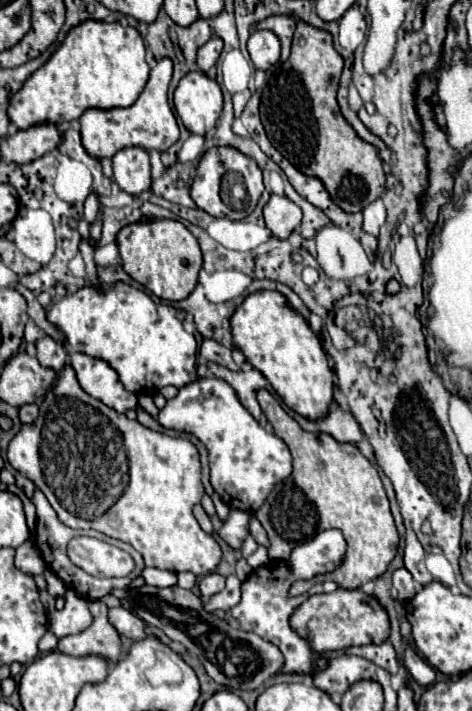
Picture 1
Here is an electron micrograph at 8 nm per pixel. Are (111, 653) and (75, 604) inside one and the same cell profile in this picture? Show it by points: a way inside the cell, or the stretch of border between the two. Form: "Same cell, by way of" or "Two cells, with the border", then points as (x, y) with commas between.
Two cells, with the border (57, 639), (69, 636), (70, 634), (79, 634), (90, 626), (93, 614), (89, 609), (89, 601)

